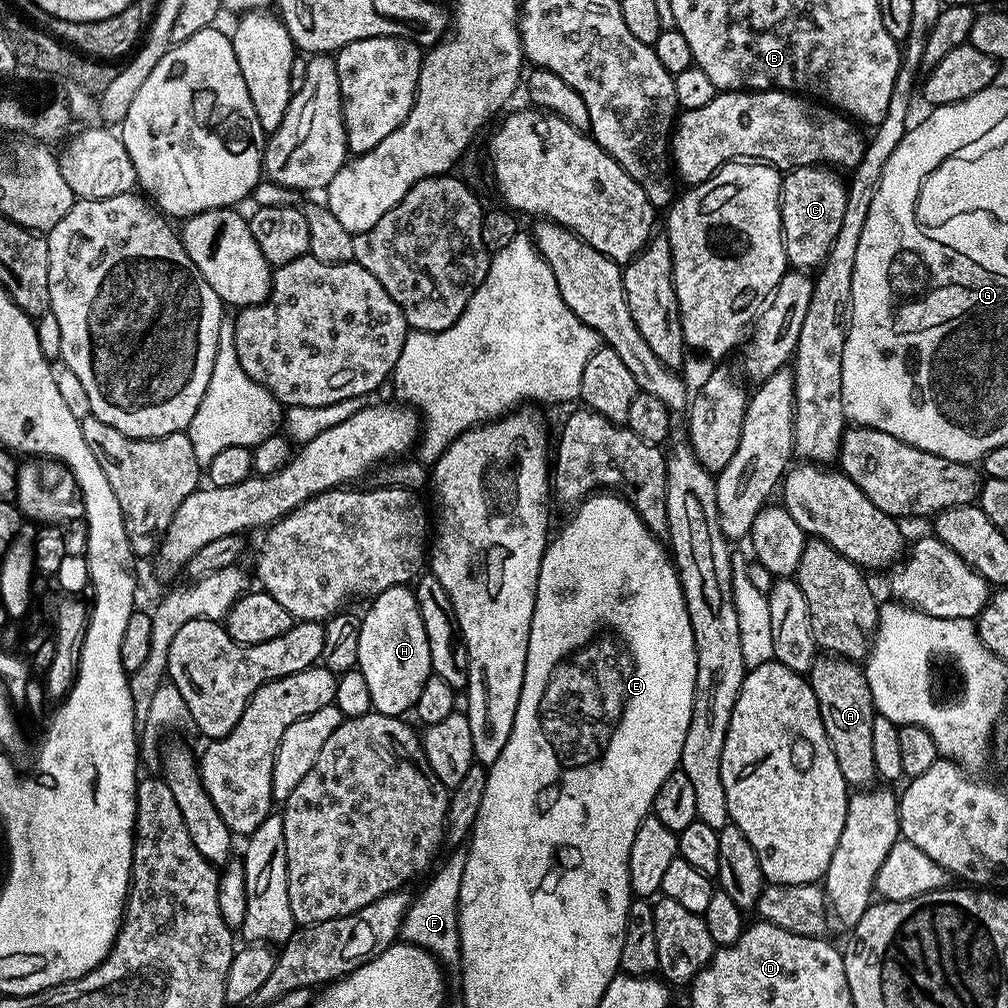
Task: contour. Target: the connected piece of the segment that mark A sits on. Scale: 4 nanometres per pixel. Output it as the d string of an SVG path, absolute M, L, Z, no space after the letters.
M828 654L823 658L816 660L806 679L814 690L814 698L818 698L822 726L834 750L834 758L838 758L838 770L842 770L842 778L853 789L860 790L877 779L871 728L878 713L872 701L863 667L859 663L841 659L836 655Z

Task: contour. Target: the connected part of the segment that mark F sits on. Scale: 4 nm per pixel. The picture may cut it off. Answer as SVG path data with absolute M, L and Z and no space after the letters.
M456 850L453 852L456 853L444 865L441 863L431 873L432 881L409 903L408 912L404 915L404 921L400 927L400 936L407 943L424 948L448 970L451 968L456 970L460 966L458 890L462 890L462 870L466 870L466 858L468 857L467 851Z

